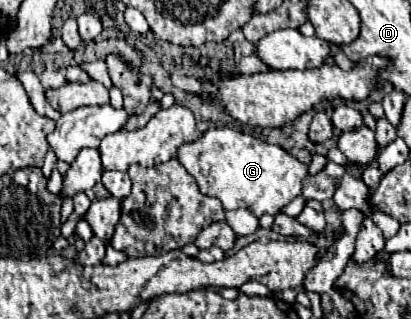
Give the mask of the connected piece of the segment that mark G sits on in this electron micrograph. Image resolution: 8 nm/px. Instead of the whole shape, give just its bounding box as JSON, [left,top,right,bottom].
[178,128,308,216]

